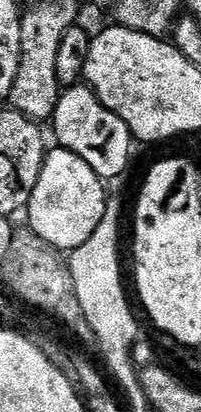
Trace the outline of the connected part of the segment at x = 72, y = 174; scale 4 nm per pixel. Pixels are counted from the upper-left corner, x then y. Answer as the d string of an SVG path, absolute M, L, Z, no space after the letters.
M60 147L50 148L45 155L39 183L35 183L35 191L27 206L28 228L35 230L42 239L58 251L77 249L81 244L87 243L91 235L94 235L95 229L99 227L99 223L104 217L107 204L105 185L106 182L97 177L95 171L91 171L91 167L87 167L87 163L83 163L83 159L79 159L79 155Z

